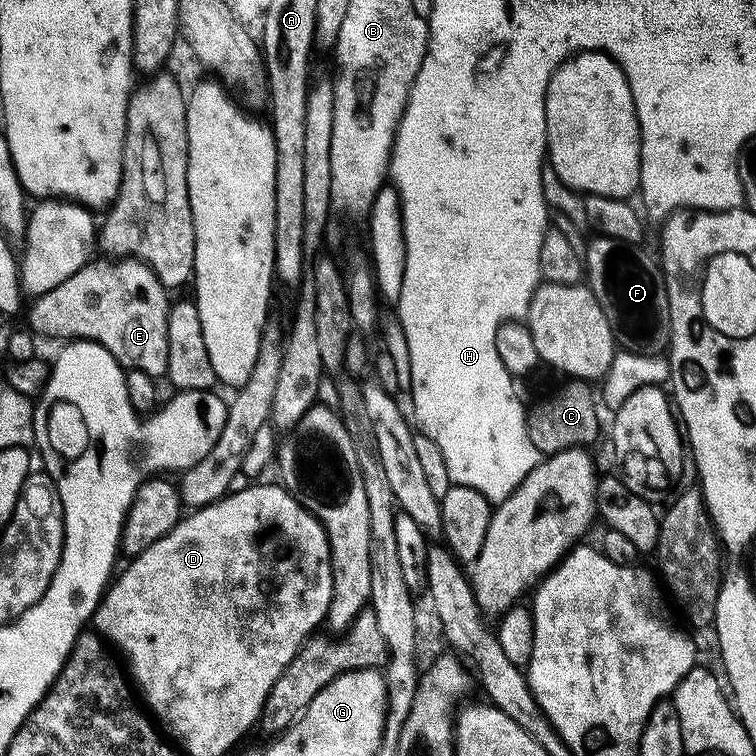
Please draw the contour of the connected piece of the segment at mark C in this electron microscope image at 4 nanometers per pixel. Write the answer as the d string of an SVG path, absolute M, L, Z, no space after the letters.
M567 381L566 385L558 389L553 396L544 399L533 409L529 409L526 416L527 434L530 442L541 455L549 456L576 447L589 447L598 438L600 422L598 420L598 400L594 398L593 388L587 381Z

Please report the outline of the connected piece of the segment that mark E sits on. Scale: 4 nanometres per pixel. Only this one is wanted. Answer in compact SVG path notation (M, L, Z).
M99 258L79 268L62 286L54 286L46 294L31 301L27 327L37 337L57 336L60 342L93 340L101 344L125 369L145 372L160 378L168 371L166 366L166 318L170 307L169 289L140 260L131 258Z

